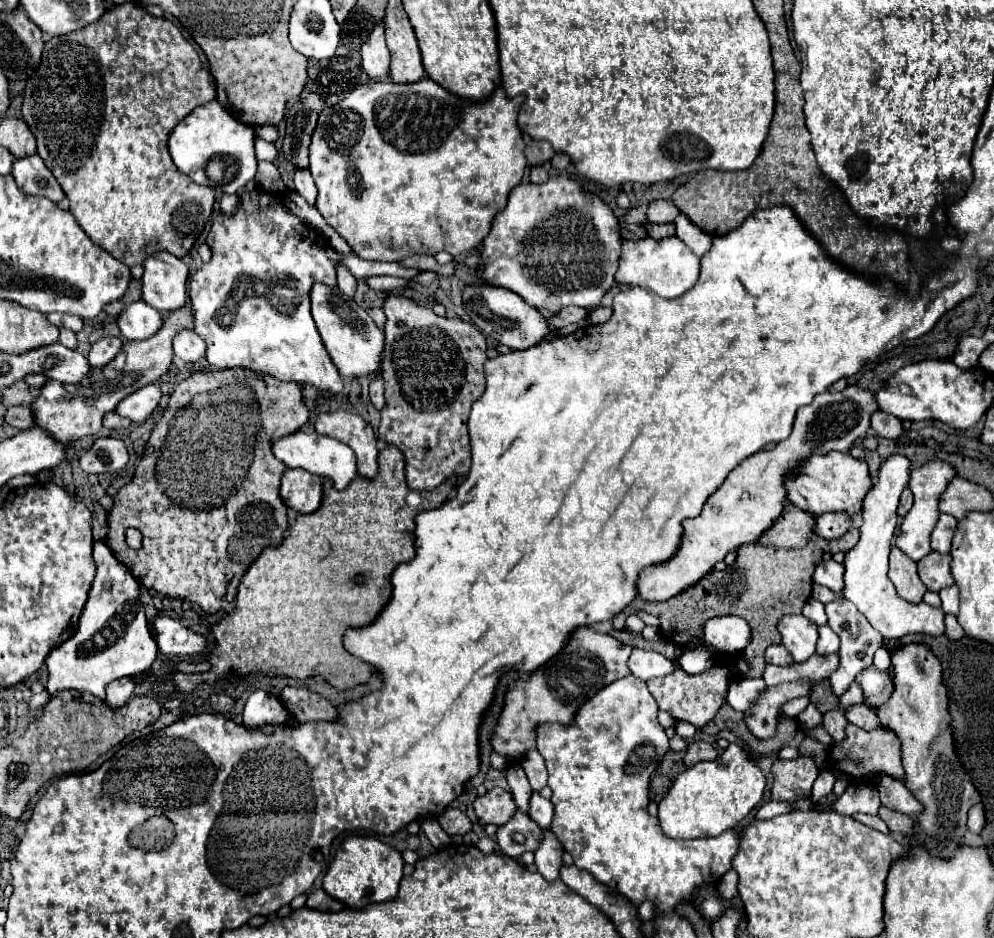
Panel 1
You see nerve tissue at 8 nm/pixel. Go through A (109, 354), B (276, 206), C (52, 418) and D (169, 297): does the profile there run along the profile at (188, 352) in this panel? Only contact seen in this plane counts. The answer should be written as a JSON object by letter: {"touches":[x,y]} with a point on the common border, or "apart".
{"A":"apart","B":{"touches":[203,340]},"C":{"touches":[174,337]},"D":"apart"}

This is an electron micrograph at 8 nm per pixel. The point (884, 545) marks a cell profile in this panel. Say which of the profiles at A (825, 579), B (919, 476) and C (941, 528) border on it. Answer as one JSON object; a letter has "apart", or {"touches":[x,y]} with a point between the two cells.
{"A":{"touches":[842,579]},"B":{"touches":[909,478]},"C":"apart"}

